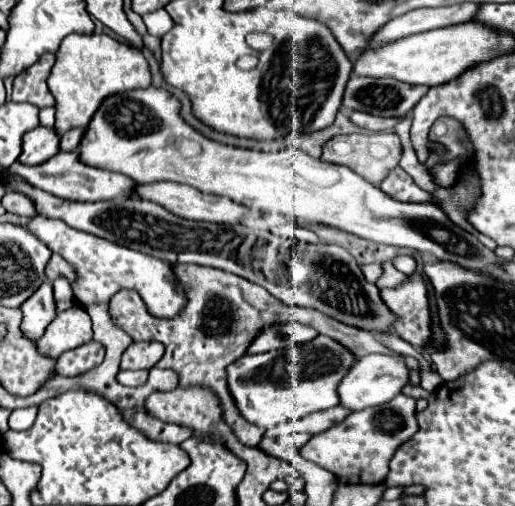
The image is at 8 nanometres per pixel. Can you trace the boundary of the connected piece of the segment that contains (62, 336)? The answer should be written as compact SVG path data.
M70 307L58 311L56 319L44 331L44 337L38 339L40 353L48 357L60 357L60 353L74 349L92 339L92 321L88 313L80 307Z

